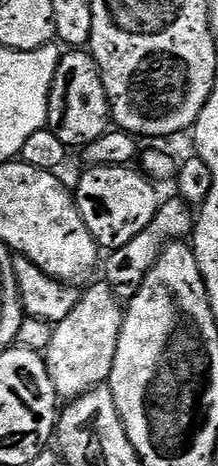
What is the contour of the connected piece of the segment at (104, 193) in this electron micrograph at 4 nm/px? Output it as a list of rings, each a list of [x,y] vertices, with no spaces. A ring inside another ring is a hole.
[[[93,165],[85,170],[74,187],[76,205],[97,246],[111,253],[128,245],[151,225],[162,201],[156,185],[131,166]]]

